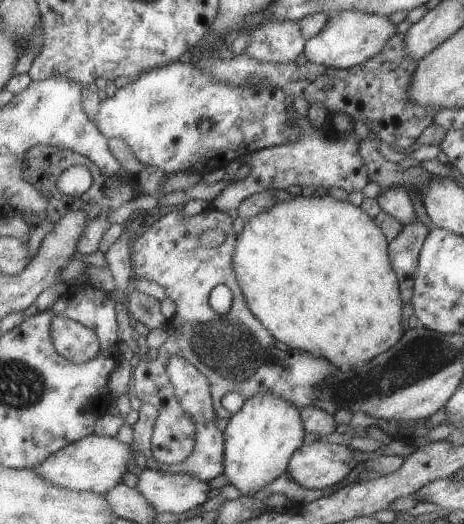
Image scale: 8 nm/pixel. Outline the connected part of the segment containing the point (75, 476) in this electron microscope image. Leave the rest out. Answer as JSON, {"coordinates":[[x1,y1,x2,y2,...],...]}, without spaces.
{"coordinates":[[93,435,74,442,53,454,47,462,43,462,37,472,45,476,51,484,71,490,85,490,107,494,124,483,127,476,129,458,135,454,132,444,126,444,118,437]]}

